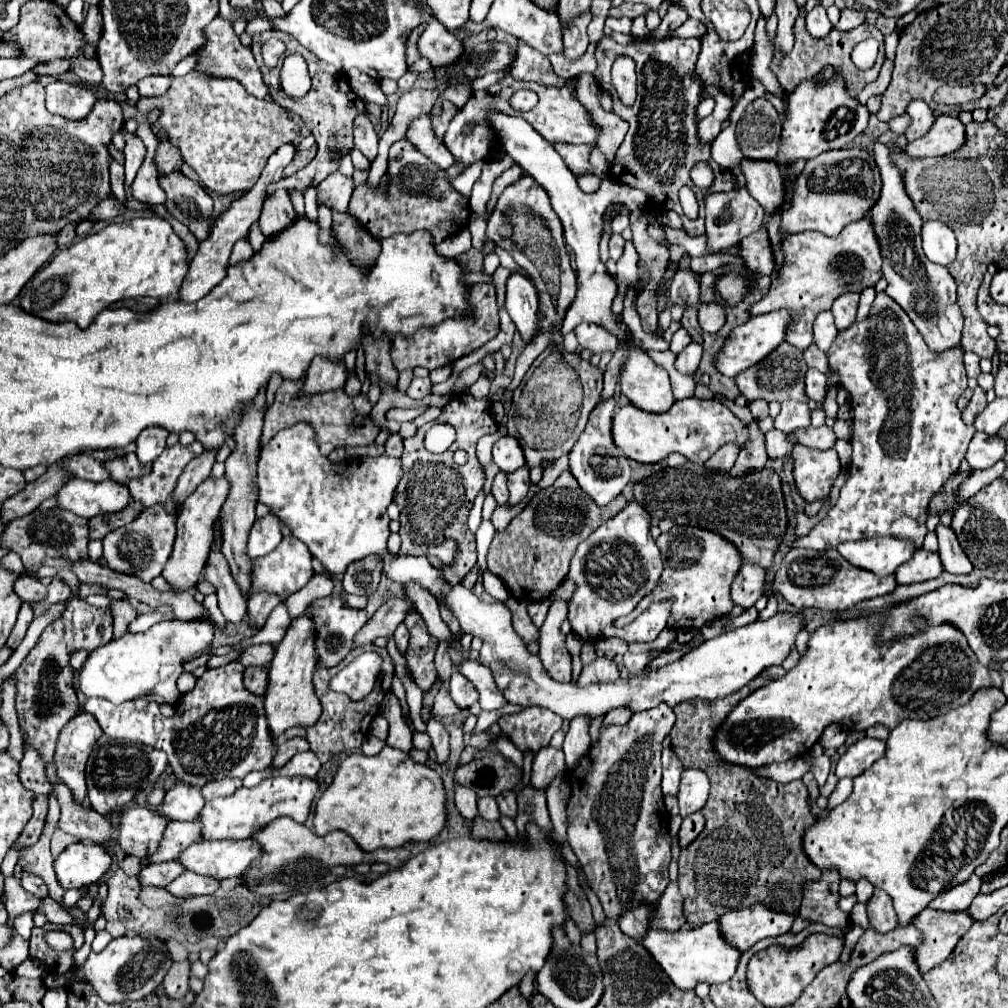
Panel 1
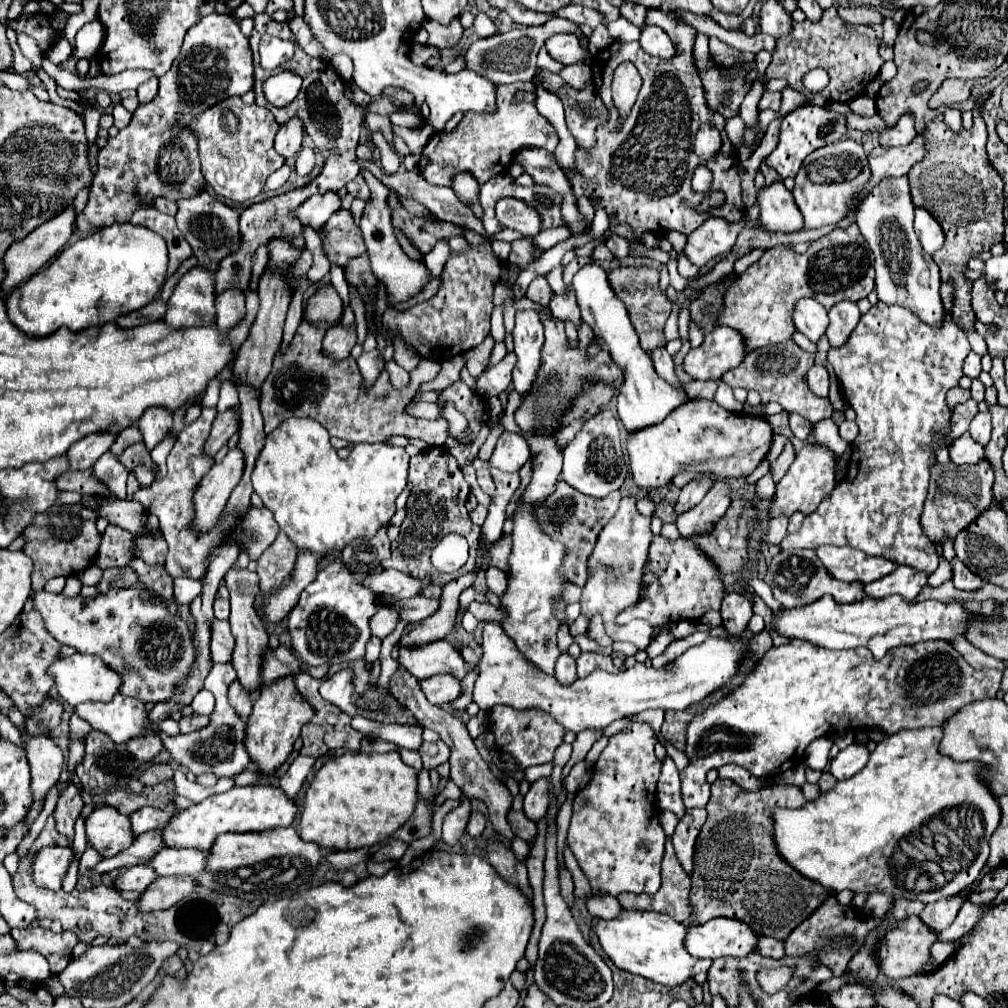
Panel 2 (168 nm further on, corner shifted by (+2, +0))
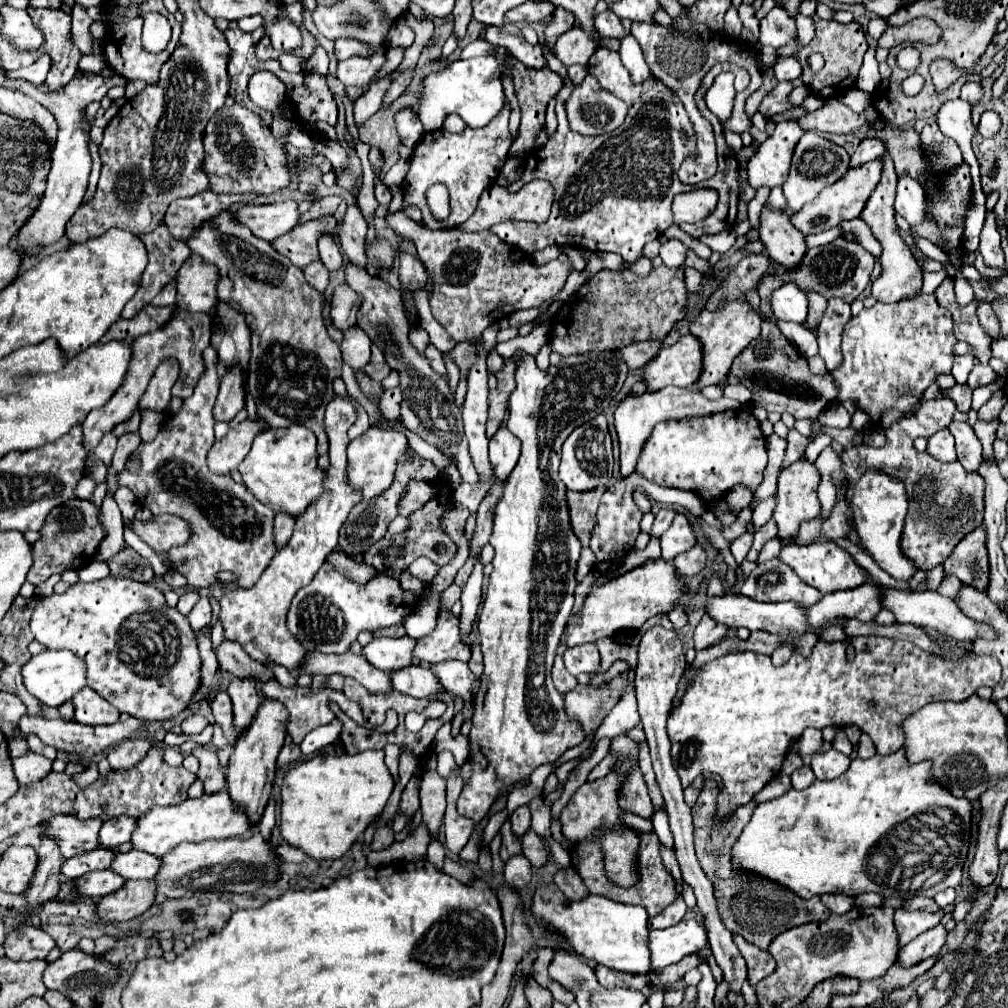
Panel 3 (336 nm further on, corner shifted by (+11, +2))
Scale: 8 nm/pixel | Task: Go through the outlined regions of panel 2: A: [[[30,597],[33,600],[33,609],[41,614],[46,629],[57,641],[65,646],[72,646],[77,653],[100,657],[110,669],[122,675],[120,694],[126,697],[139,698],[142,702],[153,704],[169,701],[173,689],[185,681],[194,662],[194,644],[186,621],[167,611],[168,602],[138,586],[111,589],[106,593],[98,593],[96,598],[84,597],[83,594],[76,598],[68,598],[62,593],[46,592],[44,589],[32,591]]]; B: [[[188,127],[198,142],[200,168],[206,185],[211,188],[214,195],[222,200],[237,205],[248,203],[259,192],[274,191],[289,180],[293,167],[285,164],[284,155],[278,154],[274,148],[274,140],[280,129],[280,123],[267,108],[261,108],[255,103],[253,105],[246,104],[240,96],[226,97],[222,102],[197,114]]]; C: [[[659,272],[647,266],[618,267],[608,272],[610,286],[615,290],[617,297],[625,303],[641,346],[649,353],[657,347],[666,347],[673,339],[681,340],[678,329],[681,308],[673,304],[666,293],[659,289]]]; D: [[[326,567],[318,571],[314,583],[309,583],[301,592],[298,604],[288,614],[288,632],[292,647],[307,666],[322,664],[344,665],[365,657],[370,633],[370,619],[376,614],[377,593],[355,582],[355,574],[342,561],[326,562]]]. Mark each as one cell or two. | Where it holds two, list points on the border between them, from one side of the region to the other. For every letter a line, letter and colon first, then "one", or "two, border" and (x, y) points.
A: one
B: two, border (284, 164), (266, 180), (262, 190)
C: two, border (672, 303), (669, 315), (662, 328), (662, 333), (669, 341)
D: one

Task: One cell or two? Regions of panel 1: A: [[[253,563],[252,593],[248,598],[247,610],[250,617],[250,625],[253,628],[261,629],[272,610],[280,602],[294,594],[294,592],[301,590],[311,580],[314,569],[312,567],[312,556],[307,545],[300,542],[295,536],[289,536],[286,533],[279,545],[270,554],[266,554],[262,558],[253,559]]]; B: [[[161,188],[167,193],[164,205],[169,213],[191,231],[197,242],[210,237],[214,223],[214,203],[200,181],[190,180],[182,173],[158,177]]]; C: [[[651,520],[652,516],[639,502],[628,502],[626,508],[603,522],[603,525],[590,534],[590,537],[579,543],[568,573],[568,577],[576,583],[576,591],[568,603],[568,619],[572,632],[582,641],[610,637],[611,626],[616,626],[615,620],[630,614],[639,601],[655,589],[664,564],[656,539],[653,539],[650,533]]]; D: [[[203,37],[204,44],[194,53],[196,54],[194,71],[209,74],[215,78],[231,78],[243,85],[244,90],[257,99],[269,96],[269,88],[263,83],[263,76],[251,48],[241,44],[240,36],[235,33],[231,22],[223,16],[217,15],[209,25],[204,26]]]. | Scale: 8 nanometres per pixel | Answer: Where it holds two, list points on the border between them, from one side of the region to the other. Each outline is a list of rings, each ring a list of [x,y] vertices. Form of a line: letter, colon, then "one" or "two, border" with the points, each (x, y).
A: two, border (252, 592), (264, 590), (276, 593), (284, 598)
B: one
C: one
D: one

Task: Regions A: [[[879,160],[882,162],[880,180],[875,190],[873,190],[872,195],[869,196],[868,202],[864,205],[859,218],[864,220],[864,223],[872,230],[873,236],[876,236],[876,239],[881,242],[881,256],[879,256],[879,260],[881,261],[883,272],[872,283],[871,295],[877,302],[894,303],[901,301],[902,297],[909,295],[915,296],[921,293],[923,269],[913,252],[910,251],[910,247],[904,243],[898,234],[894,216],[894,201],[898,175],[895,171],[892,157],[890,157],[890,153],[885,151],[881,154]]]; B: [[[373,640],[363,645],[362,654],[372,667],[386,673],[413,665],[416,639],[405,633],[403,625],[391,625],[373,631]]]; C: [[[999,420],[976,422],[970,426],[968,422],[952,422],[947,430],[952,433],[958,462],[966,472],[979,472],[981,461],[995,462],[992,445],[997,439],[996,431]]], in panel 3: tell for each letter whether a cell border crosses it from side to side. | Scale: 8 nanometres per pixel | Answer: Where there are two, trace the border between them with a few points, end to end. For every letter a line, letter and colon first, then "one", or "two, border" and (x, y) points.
A: one
B: two, border (405, 634), (397, 637), (374, 637)
C: two, border (973, 427), (972, 429), (982, 447), (983, 460)

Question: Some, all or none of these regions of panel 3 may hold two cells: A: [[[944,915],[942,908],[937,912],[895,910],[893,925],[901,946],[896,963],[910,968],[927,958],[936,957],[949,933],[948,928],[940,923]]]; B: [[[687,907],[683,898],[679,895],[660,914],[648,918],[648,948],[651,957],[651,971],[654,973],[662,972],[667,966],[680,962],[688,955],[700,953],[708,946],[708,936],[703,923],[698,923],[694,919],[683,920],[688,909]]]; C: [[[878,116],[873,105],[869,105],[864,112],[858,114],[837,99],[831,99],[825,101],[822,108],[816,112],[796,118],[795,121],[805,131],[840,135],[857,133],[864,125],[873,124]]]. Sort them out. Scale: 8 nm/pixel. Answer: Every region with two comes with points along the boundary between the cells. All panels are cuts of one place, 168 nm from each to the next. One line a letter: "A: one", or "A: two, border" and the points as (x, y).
A: two, border (939, 923), (926, 931), (922, 931), (901, 946)
B: two, border (682, 920), (667, 927), (655, 928), (649, 931)
C: one

